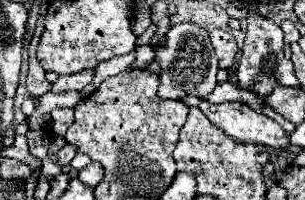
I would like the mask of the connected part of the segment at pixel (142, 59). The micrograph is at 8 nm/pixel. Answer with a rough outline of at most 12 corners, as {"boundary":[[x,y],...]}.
{"boundary":[[150,44],[136,46],[132,68],[144,68],[154,60]]}

